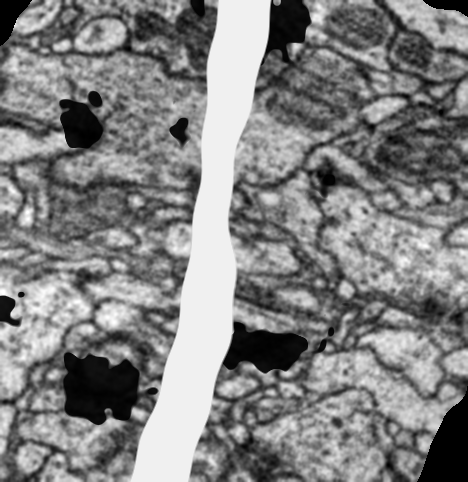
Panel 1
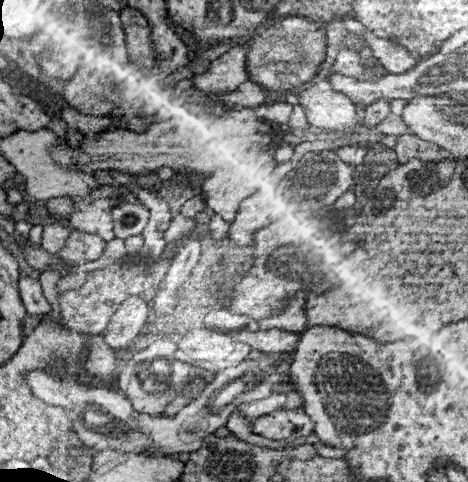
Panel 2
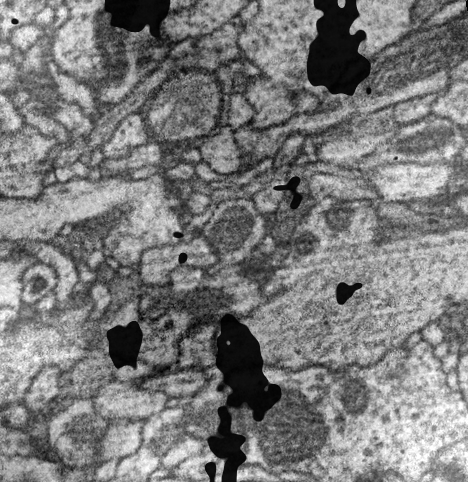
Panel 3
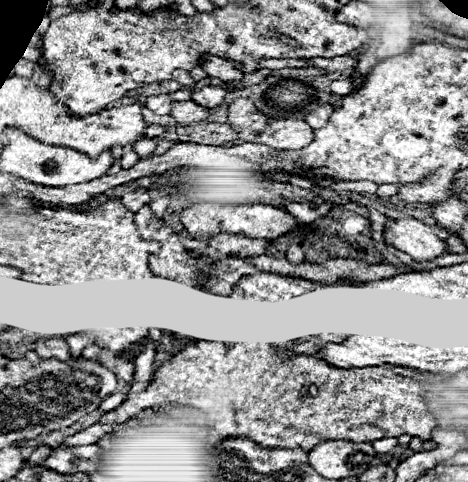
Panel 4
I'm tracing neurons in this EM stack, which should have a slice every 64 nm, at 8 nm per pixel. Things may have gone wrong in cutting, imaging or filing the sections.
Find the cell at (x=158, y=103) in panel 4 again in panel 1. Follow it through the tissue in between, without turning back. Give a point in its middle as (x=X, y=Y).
(x=289, y=387)

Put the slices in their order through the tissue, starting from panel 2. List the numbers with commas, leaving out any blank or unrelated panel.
2, 3, 1, 4

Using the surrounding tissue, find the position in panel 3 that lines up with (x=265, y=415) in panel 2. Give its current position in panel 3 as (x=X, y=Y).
(x=199, y=455)

